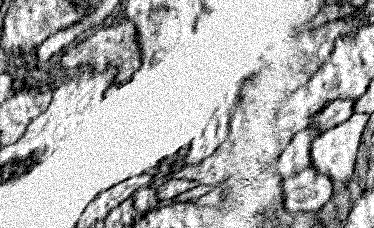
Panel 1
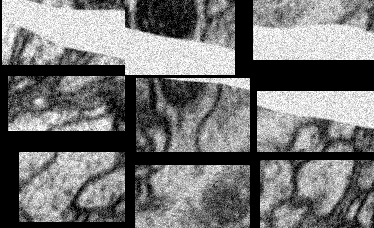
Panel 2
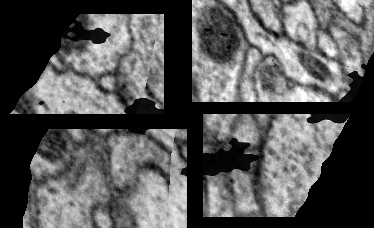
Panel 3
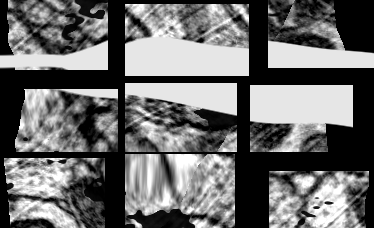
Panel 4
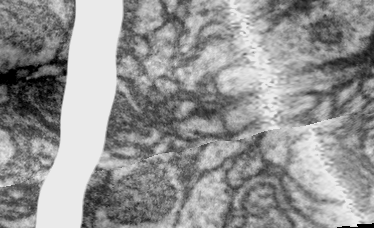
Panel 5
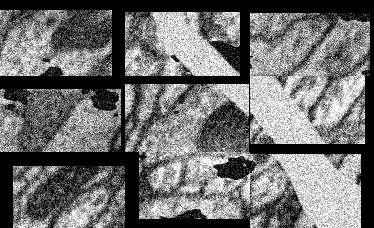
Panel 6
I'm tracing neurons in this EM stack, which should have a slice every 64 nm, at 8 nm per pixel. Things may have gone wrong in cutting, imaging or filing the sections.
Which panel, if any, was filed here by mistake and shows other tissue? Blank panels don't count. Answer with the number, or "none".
5

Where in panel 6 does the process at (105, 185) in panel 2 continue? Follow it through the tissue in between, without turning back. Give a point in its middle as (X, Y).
(68, 226)

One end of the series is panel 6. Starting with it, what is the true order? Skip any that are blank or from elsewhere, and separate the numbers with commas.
6, 3, 1, 4, 2

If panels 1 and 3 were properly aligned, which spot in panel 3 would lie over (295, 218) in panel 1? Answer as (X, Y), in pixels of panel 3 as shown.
(322, 51)

